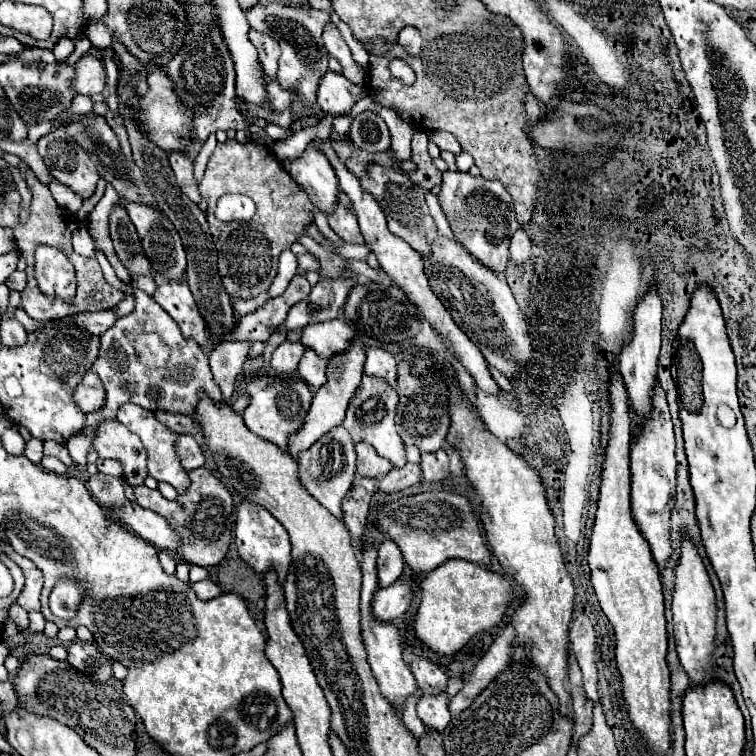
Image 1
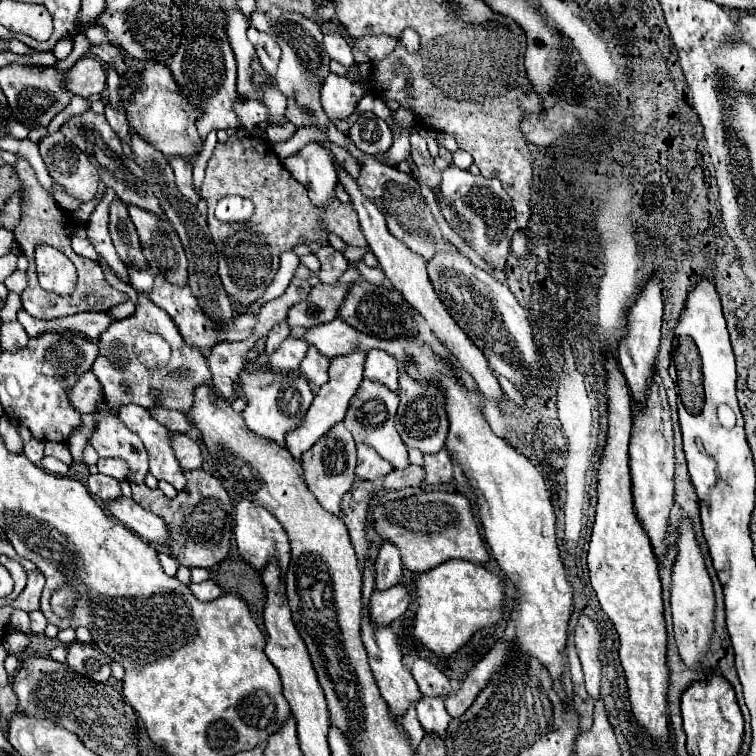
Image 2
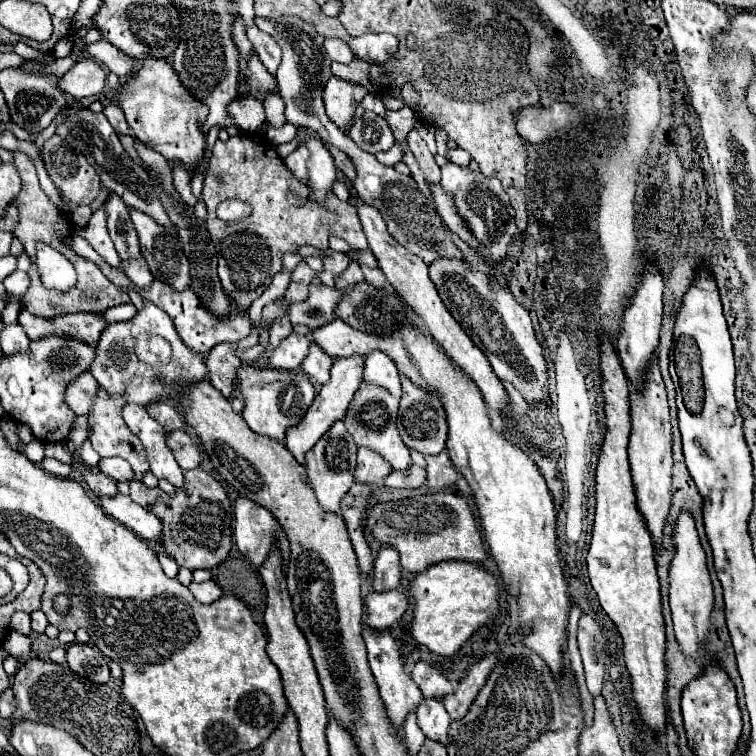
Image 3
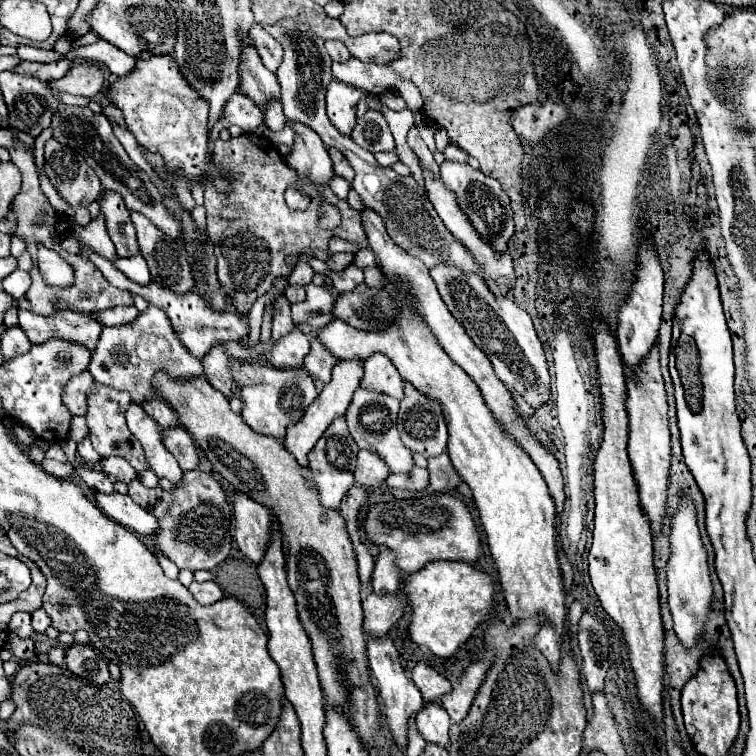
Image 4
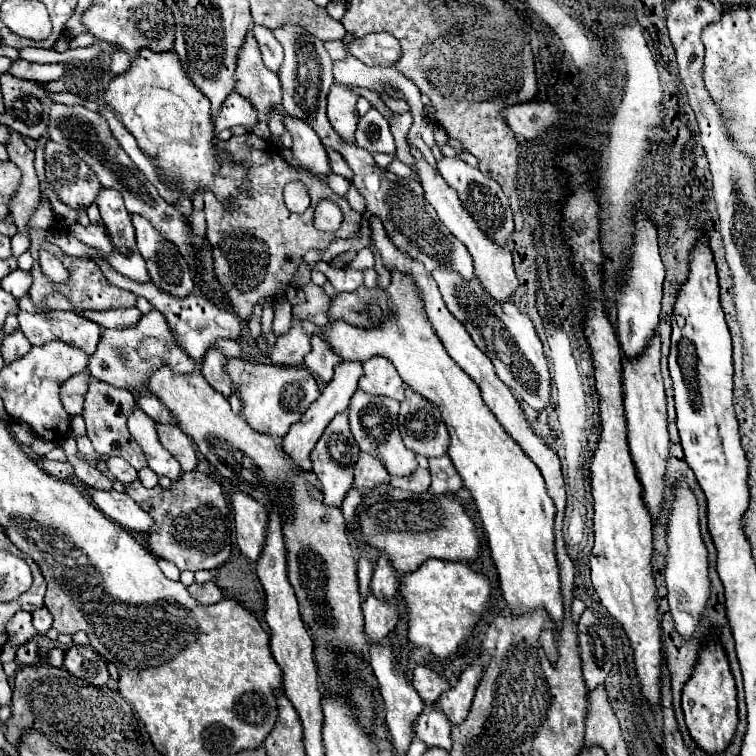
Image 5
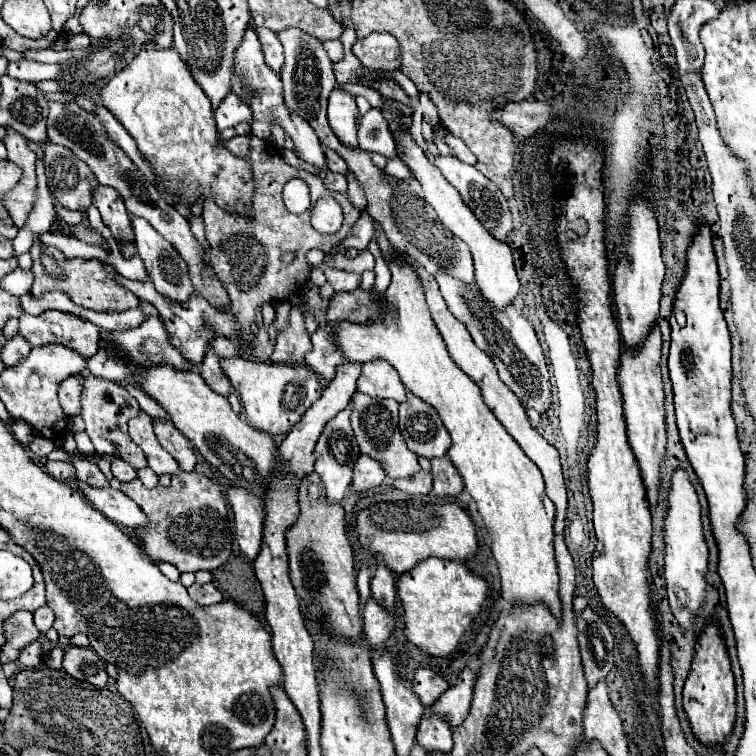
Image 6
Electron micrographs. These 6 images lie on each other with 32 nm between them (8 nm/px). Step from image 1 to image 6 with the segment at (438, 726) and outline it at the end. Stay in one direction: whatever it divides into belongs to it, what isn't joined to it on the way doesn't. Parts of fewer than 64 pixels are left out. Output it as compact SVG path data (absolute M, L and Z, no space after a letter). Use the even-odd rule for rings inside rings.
M426 712L422 716L418 730L416 730L416 742L422 744L428 752L430 750L440 750L440 752L450 752L452 750L452 730L450 724L442 714L432 714Z

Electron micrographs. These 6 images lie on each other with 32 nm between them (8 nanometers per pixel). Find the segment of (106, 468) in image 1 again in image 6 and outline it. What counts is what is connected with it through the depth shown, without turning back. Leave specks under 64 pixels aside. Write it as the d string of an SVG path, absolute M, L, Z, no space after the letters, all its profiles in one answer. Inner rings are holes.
M112 458L110 460L110 468L112 468L112 474L120 482L132 482L136 478L136 470L130 464L126 464L122 458Z

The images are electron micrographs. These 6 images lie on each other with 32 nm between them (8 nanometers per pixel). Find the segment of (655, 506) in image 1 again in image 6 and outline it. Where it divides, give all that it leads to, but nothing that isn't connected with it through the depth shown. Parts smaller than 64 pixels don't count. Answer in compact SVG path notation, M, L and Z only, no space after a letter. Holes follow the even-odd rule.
M660 328L648 336L648 344L636 356L628 356L628 352L622 352L620 358L620 370L618 370L618 382L624 396L624 418L628 424L628 442L636 456L642 482L646 486L646 500L650 508L658 504L660 494L660 470L662 462L666 458L666 408L664 408L664 388L662 388L662 376L660 376Z

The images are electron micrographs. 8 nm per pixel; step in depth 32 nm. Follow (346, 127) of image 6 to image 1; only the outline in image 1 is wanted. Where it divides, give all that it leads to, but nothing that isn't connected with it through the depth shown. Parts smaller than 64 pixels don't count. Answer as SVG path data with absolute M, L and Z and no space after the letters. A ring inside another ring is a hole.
M328 70L320 78L316 100L326 114L346 114L362 96L364 96L362 86L356 86L342 74Z

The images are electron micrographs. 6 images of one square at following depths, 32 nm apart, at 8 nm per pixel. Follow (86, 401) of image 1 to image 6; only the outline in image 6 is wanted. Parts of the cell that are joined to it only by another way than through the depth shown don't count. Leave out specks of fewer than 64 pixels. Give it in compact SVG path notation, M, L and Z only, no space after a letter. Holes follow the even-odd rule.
M70 376L60 384L58 396L60 396L60 404L62 404L62 408L68 416L80 414L80 410L82 410L82 404L80 404L82 390L84 390L84 384L82 384L80 376Z

